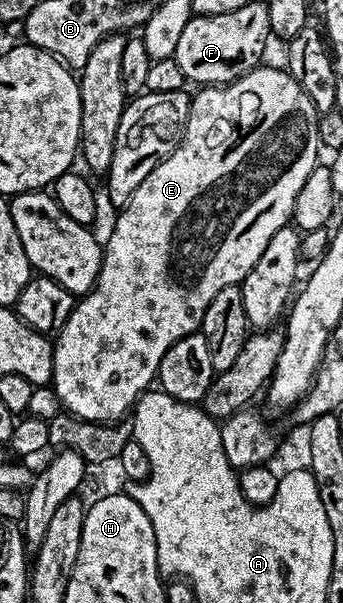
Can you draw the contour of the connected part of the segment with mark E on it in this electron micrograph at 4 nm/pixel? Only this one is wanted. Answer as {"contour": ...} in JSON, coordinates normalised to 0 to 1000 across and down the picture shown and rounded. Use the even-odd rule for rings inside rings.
{"contour":[[[752,108],[738,118],[723,118],[708,128],[688,131],[682,138],[647,138],[641,141],[598,141],[583,146],[577,158],[560,159],[551,174],[551,199],[545,214],[522,239],[382,320],[382,333],[350,345],[341,371],[318,390],[318,405],[309,401],[294,426],[294,453],[283,469],[257,489],[222,498],[207,526],[163,551],[155,569],[155,625],[149,640],[172,658],[181,677],[192,683],[224,690],[227,695],[254,700],[327,703],[341,697],[362,697],[399,672],[399,663],[449,640],[458,614],[475,599],[475,585],[510,566],[522,566],[539,556],[566,554],[583,544],[603,506],[615,506],[615,493],[638,486],[638,479],[688,476],[732,453],[743,433],[778,413],[778,400],[813,386],[813,380],[834,375],[854,362],[854,342],[872,327],[872,313],[883,313],[883,300],[895,300],[915,277],[927,275],[924,250],[939,249],[930,227],[930,186],[924,176],[907,167],[907,161],[860,134],[860,128],[840,116],[808,111],[773,111]]]}

